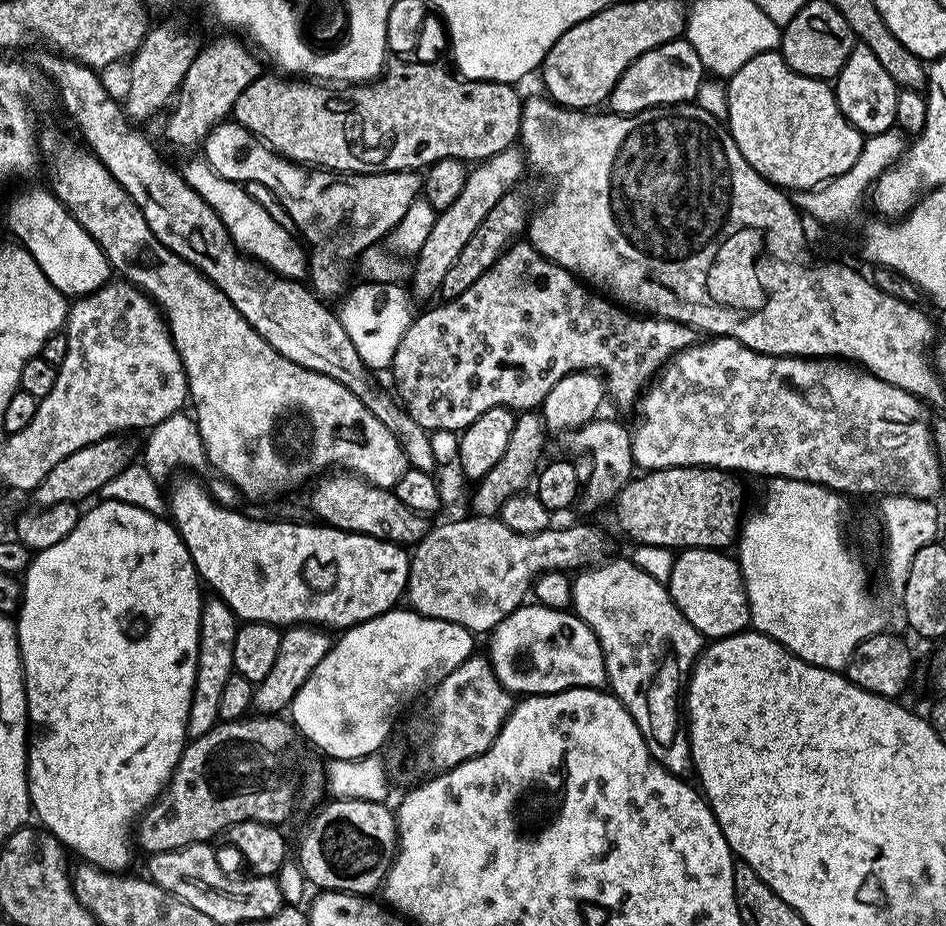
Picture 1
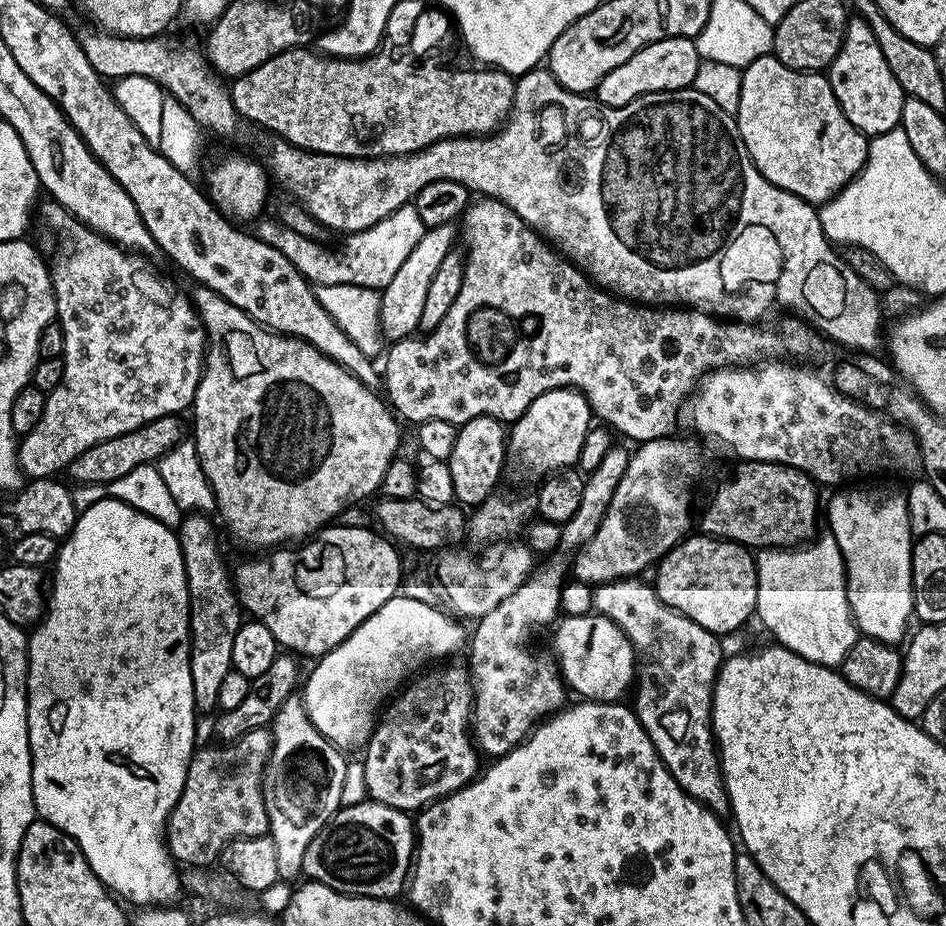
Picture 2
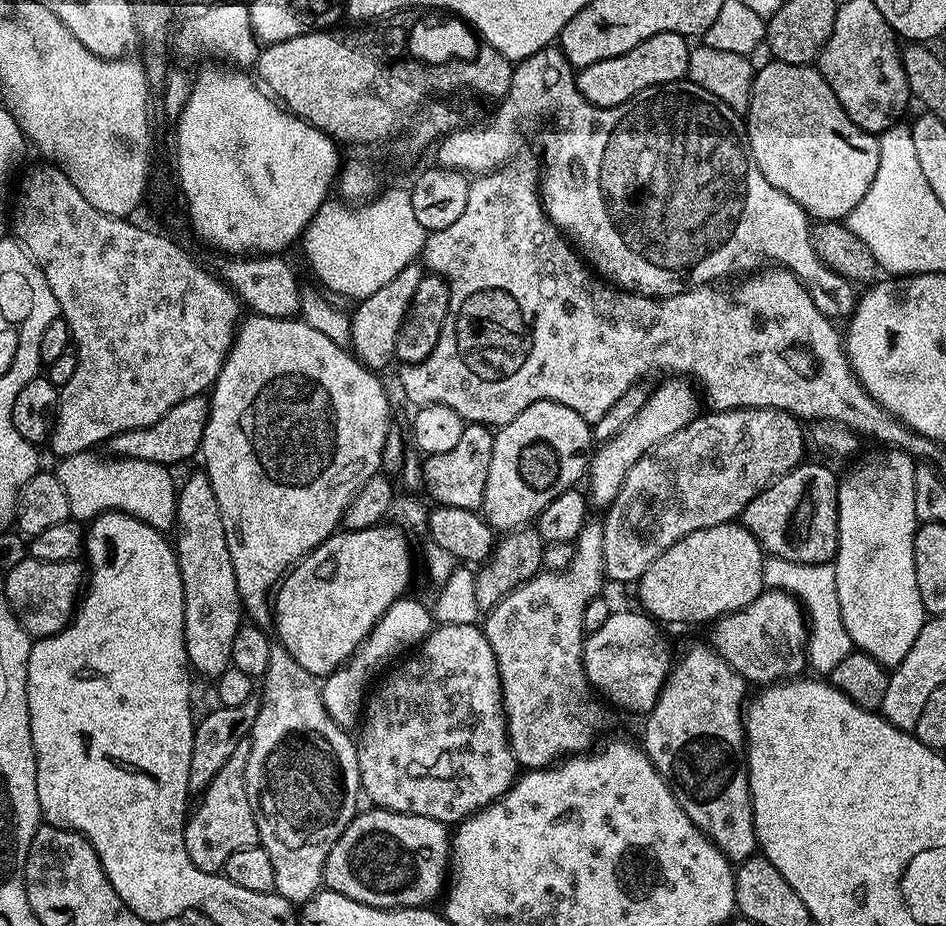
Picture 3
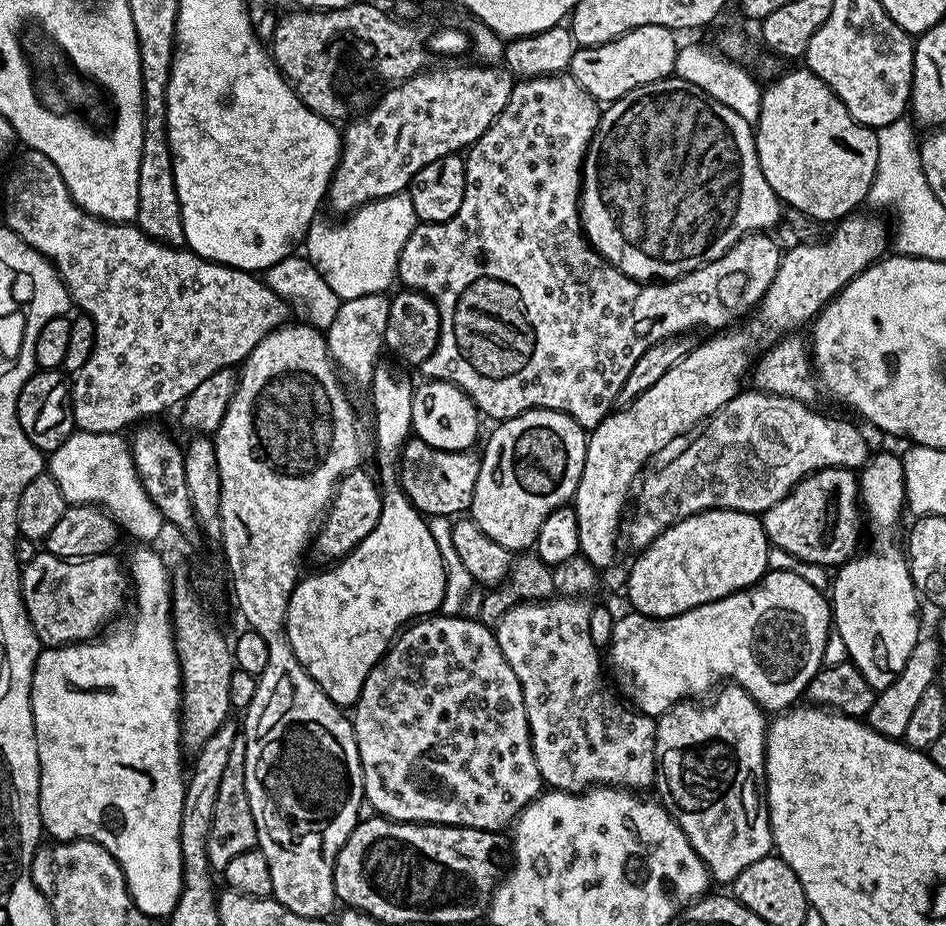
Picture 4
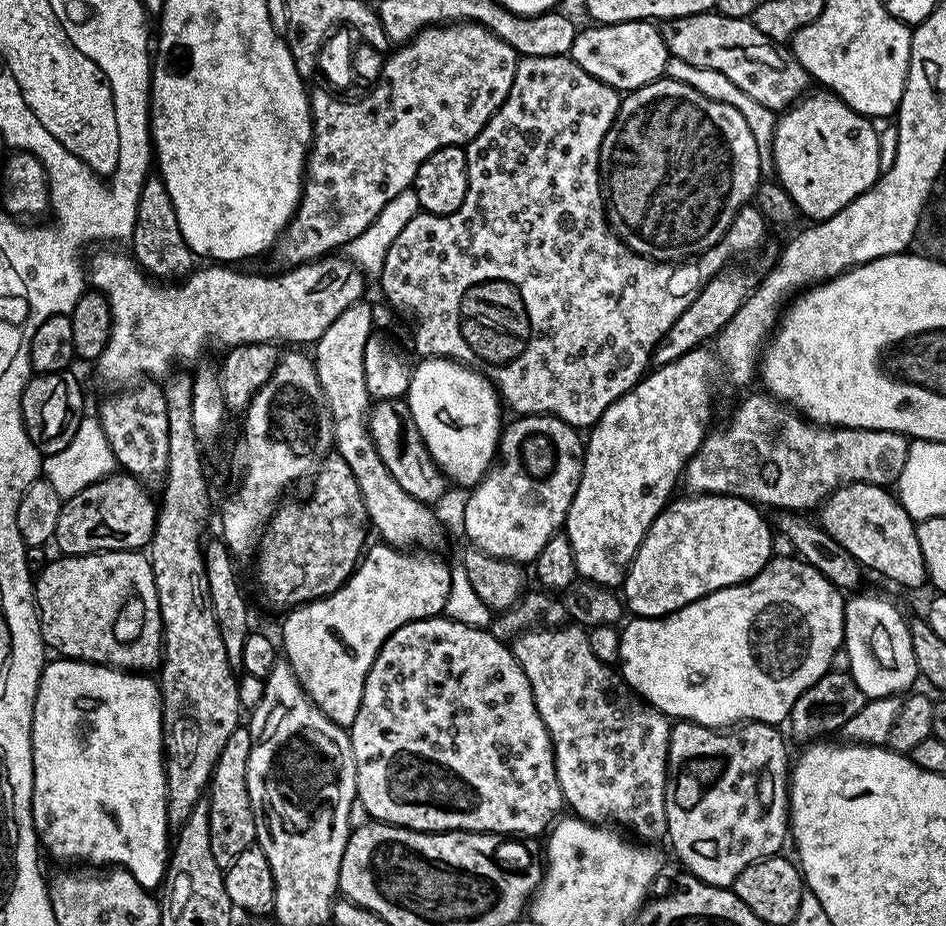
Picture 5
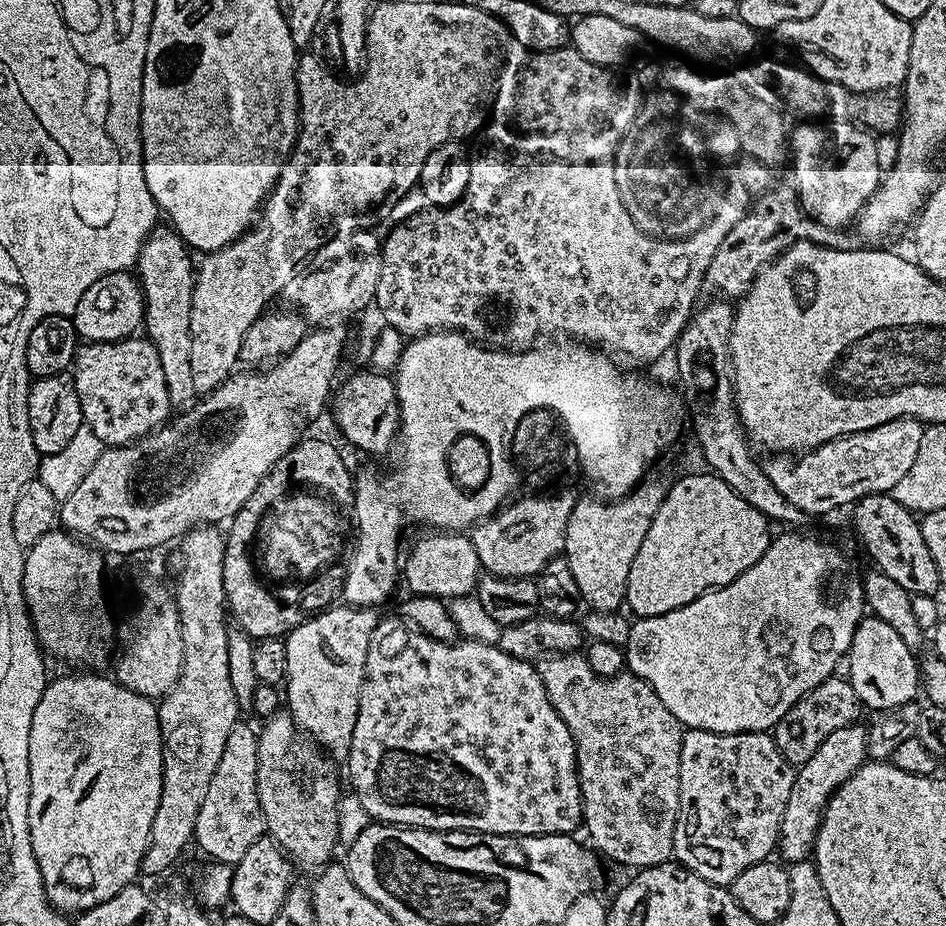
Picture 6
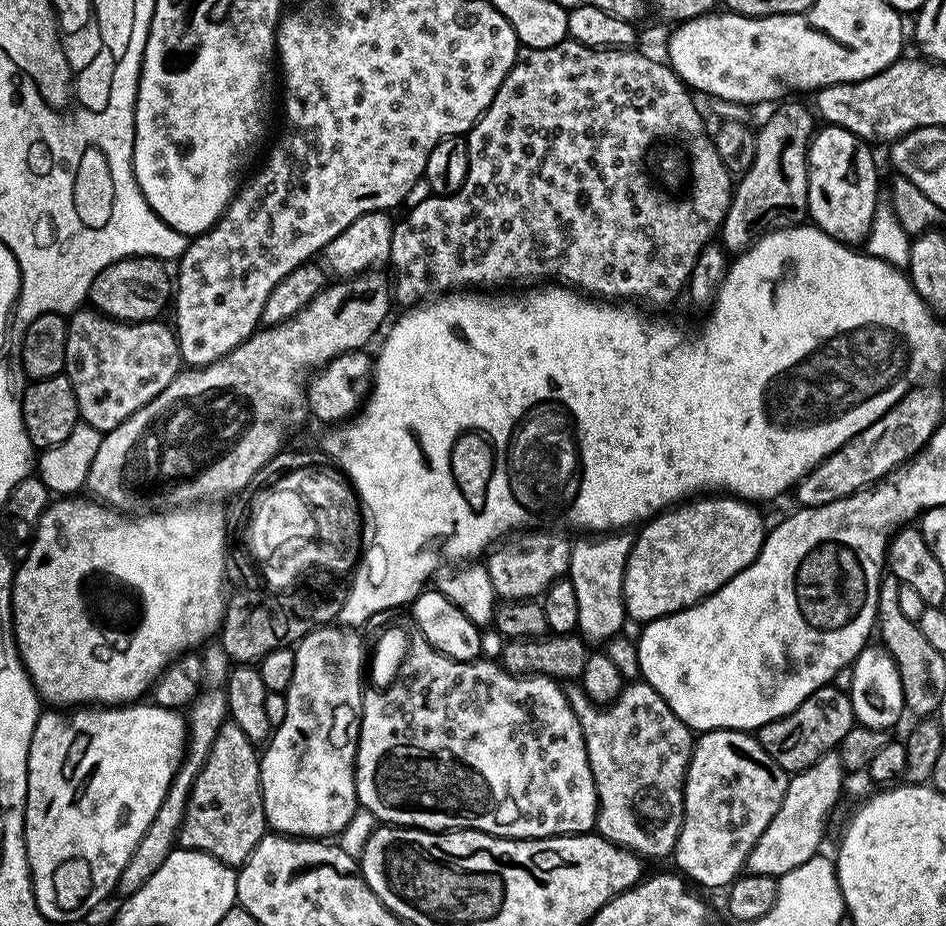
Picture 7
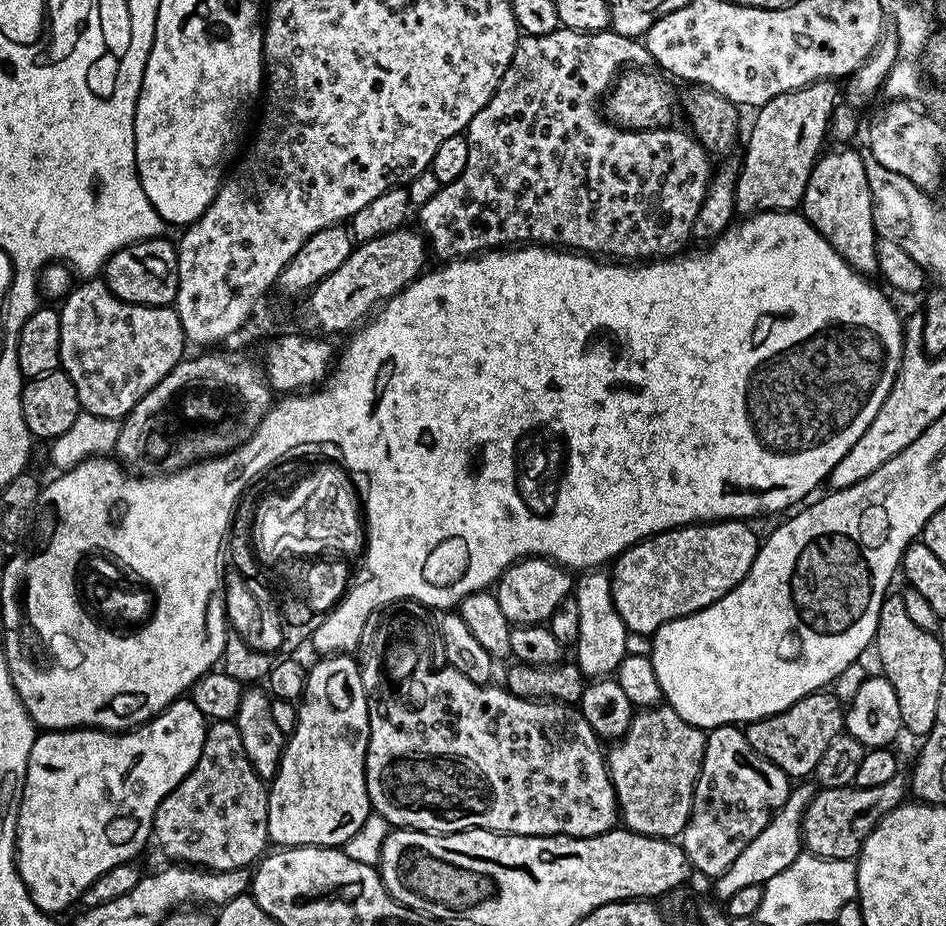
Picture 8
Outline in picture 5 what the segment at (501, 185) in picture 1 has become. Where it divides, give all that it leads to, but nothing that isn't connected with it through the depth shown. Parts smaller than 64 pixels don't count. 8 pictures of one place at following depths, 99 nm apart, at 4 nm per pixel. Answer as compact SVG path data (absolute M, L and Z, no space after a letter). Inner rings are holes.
M367 302L350 306L326 329L326 334L314 345L316 377L320 383L322 399L332 415L332 439L335 455L342 457L346 466L358 478L358 490L362 490L362 502L366 502L369 525L383 543L395 548L407 549L410 545L421 544L421 549L432 550L440 540L440 524L433 509L418 502L386 470L372 436L368 432L370 397L363 373L363 354L367 339L374 333L372 308ZM316 351L316 352L315 352Z

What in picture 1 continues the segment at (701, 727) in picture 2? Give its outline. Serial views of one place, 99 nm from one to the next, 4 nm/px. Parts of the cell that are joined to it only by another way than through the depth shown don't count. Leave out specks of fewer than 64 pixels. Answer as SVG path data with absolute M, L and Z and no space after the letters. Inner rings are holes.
M631 559L599 564L575 573L571 611L594 630L604 651L607 687L634 718L650 754L667 772L683 777L690 768L690 749L682 719L682 689L705 647L705 637L690 626L667 587Z

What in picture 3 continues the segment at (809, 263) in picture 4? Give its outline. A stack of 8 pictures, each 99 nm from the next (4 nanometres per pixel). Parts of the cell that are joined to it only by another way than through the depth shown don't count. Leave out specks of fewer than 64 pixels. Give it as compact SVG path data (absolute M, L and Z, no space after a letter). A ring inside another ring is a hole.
M684 378L665 380L668 380L665 384L656 389L653 387L649 391L648 401L638 410L634 418L618 431L618 434L601 443L591 453L590 463L586 469L586 485L588 484L586 492L593 505L612 504L630 466L634 466L634 462L638 462L638 458L646 455L651 448L657 448L663 440L670 438L675 432L686 427L691 420L696 419L698 409L696 409L696 392L691 388L693 385Z

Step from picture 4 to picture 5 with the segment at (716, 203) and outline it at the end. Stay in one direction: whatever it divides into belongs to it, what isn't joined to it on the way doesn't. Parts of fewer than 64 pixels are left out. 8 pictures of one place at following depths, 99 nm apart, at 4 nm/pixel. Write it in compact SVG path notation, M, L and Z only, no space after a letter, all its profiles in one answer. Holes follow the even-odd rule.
M655 80L627 93L626 104L636 108L636 145L622 149L620 156L611 156L608 150L600 153L608 223L617 238L640 256L665 262L691 261L713 248L728 233L730 222L755 197L762 183L758 142L734 106L706 98L686 82Z

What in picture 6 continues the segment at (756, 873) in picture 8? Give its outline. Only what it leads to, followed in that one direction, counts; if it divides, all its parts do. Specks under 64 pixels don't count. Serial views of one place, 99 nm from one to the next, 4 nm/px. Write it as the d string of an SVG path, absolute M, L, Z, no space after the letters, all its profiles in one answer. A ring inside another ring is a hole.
M857 722L834 730L822 741L822 746L814 750L813 756L805 764L795 769L790 790L790 802L786 802L786 814L782 814L778 856L789 865L809 859L816 846L816 835L820 829L820 819L824 817L824 807L828 799L855 774L868 760L868 729Z

